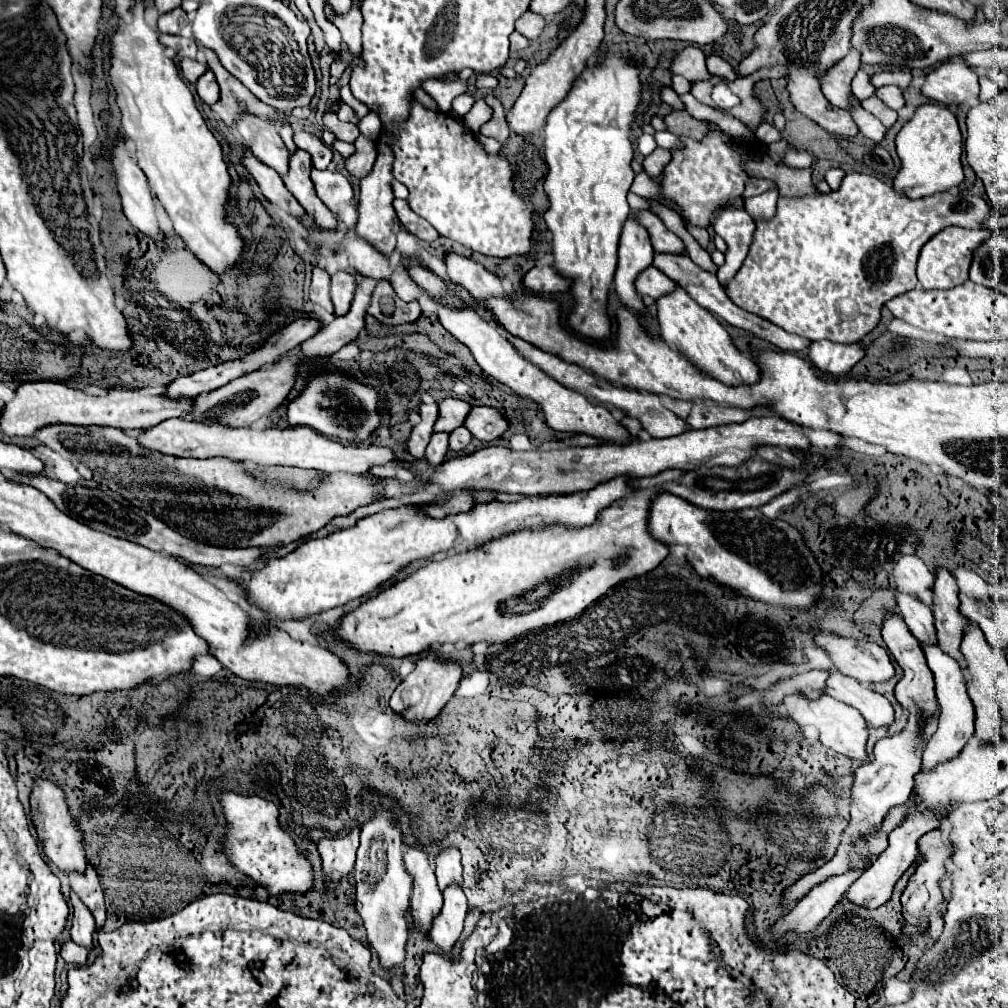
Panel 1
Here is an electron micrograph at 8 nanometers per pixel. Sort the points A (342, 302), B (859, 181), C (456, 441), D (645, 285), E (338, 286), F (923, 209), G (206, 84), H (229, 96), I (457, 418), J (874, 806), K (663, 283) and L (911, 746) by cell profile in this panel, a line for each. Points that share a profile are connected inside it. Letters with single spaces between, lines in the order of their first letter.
A E
B F
C
D K
G
H
I
J L

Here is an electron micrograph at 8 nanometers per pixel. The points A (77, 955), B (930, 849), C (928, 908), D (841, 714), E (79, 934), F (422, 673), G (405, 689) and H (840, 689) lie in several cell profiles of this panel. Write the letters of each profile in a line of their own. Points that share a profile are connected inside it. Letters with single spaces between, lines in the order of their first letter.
A
B C
D
E
F G
H

